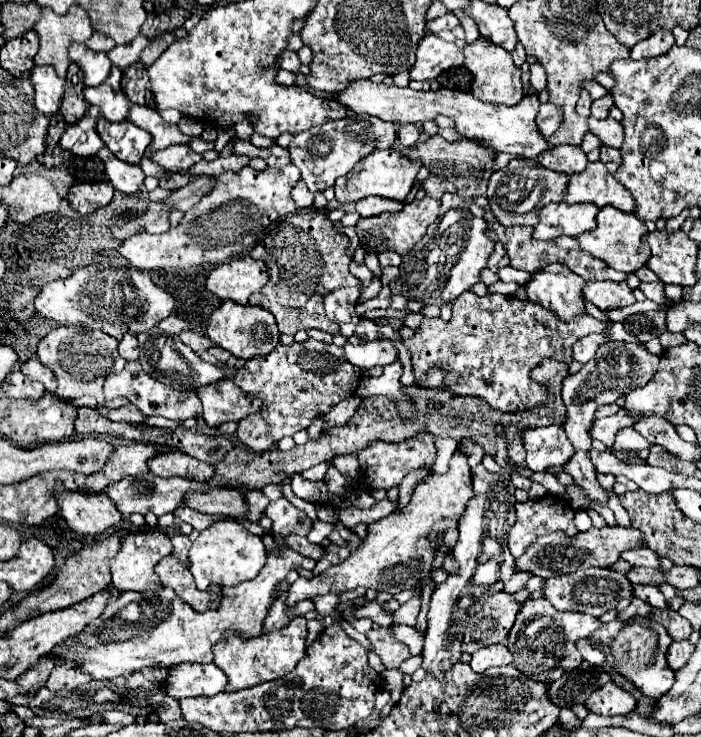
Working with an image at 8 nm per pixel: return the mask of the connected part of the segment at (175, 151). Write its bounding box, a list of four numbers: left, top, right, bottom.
[150,145,202,171]

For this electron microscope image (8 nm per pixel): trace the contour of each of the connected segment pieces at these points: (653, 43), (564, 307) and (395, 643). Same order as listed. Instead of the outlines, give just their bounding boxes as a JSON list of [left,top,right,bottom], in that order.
[[630,31,674,61],[524,263,584,321],[366,627,412,669]]

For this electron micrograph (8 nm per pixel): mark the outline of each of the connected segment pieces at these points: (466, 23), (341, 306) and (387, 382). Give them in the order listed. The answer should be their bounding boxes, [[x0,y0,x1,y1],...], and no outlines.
[[452,9,480,43],[326,287,363,337],[358,359,412,415]]

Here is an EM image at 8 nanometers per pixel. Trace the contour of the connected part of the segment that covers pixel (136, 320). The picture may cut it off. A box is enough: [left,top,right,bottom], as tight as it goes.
[34,257,174,339]

